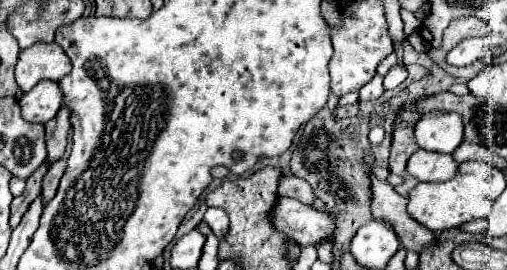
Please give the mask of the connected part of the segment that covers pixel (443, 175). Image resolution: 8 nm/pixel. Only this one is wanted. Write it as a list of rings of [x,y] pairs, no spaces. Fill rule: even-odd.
[[[418,149],[410,157],[406,173],[418,181],[448,181],[456,175],[456,167],[458,163],[452,159],[452,155]]]

